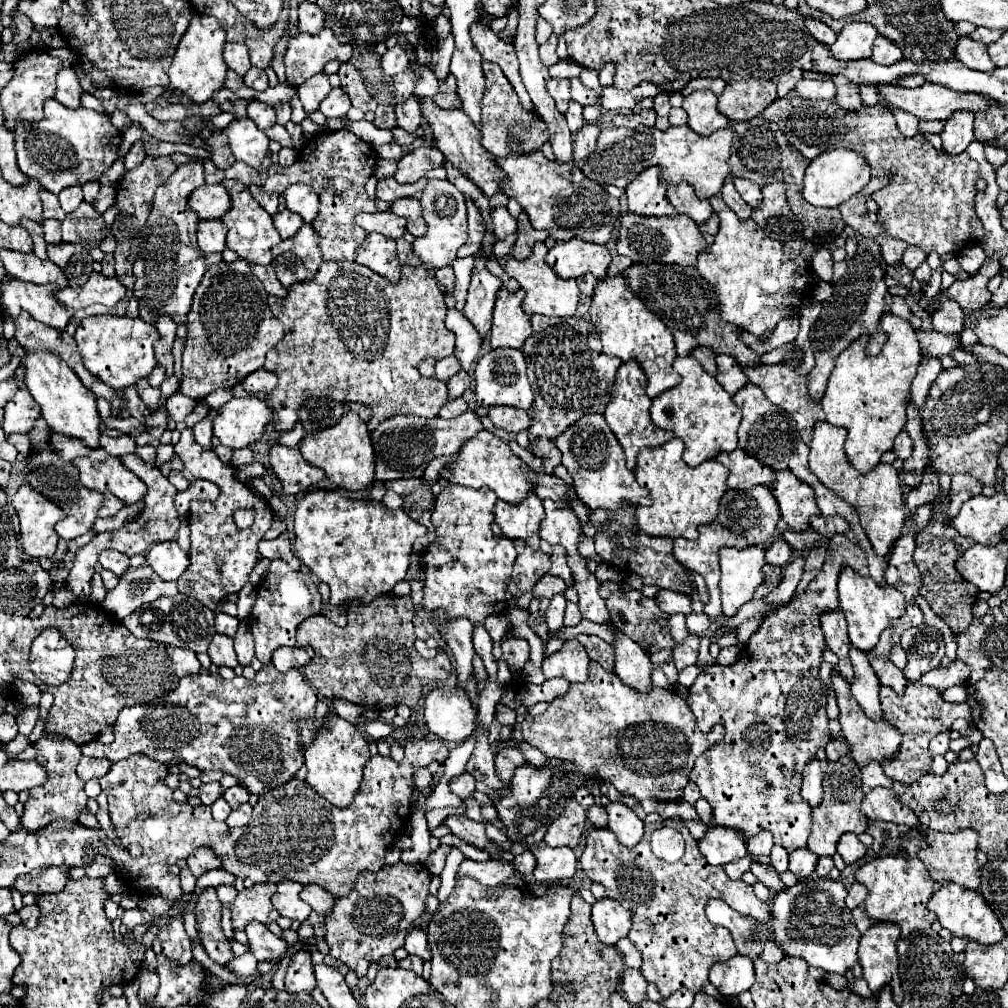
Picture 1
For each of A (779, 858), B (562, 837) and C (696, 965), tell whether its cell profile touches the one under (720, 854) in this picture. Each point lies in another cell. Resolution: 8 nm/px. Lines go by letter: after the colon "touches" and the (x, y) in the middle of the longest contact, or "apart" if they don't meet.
A: apart
B: apart
C: touches (704, 856)

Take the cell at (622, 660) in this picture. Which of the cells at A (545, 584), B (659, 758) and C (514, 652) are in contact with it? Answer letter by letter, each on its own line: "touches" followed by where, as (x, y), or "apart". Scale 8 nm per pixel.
A: apart
B: touches (628, 684)
C: apart

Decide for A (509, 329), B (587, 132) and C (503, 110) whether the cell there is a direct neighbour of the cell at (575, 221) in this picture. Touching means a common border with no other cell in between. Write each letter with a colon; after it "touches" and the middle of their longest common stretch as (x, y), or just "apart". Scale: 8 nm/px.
A: apart
B: touches (576, 164)
C: touches (517, 154)

